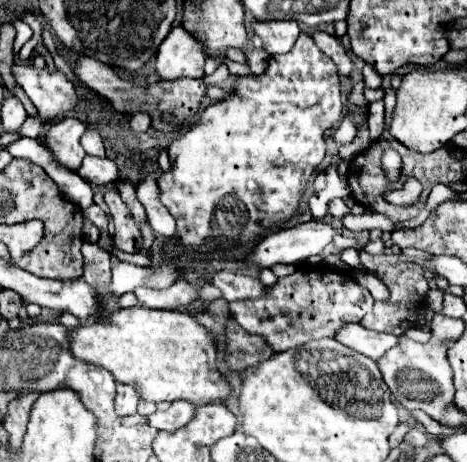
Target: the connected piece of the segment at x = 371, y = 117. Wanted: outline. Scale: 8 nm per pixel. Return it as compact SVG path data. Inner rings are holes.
M384 101L373 102L368 108L368 128L371 140L377 140L384 131Z

